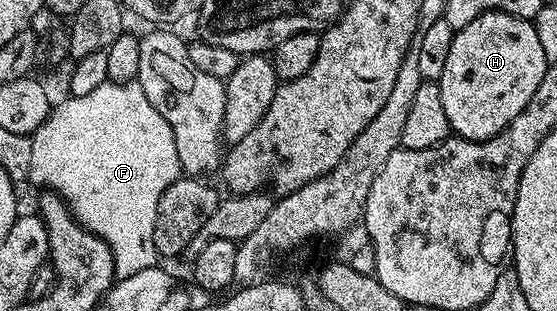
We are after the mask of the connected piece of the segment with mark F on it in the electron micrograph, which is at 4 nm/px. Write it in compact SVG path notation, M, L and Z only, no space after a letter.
M137 80L127 81L124 85L107 83L96 87L96 91L91 91L88 95L80 95L79 97L67 96L65 100L66 102L63 105L55 104L51 108L46 122L31 136L32 161L29 180L42 185L38 187L45 187L47 190L53 191L58 196L63 197L66 200L66 204L70 206L70 209L74 213L74 218L88 232L94 233L97 237L103 237L106 240L108 247L112 251L115 278L136 275L136 271L144 271L148 267L158 265L160 258L156 251L156 243L154 242L154 224L156 223L156 215L158 214L160 195L172 182L179 180L180 174L183 172L181 163L177 159L176 143L173 141L172 127L165 121L164 116L160 115L159 111L156 111L154 107L149 105L149 101L145 98L144 91L138 85Z

